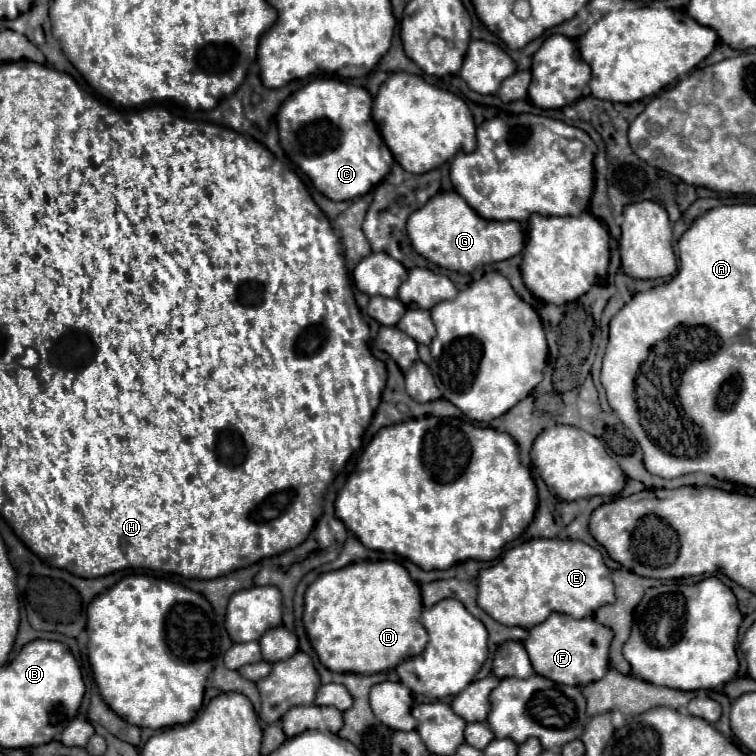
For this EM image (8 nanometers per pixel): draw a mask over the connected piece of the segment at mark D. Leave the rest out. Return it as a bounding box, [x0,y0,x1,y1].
[302,561,428,675]

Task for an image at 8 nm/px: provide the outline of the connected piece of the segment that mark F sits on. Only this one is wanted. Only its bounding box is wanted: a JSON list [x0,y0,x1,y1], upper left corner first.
[524,613,612,687]

